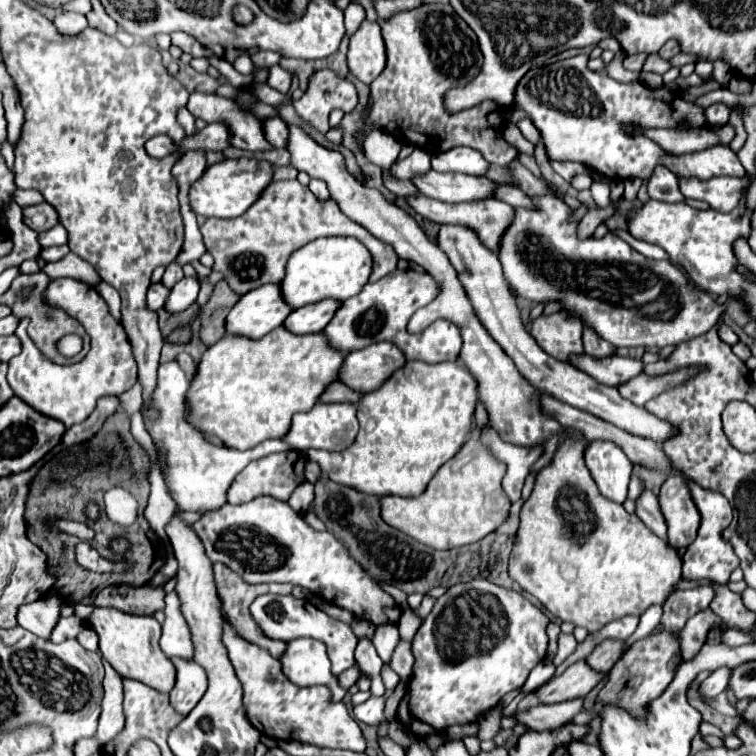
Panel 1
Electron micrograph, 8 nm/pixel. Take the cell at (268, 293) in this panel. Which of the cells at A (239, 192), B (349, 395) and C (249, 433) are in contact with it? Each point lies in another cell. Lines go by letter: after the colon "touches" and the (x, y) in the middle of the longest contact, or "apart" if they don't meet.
A: apart
B: apart
C: touches (251, 337)

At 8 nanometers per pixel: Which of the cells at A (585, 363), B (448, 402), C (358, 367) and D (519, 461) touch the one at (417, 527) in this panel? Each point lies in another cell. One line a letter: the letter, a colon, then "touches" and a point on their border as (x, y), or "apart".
A: apart
B: touches (441, 465)
C: apart
D: touches (497, 460)

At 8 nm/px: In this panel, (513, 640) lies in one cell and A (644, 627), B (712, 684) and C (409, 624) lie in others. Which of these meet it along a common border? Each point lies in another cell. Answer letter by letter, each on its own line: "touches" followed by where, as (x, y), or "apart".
A: apart
B: apart
C: touches (417, 629)

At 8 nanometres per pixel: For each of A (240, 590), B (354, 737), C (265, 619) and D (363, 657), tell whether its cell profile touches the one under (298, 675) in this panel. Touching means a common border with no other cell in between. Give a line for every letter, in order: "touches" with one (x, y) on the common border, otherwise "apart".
A: touches (284, 651)
B: touches (309, 685)
C: touches (324, 645)
D: apart

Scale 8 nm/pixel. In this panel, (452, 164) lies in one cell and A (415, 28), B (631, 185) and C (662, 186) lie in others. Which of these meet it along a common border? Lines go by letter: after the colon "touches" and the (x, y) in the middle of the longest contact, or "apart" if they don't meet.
A: touches (467, 146)
B: apart
C: apart

